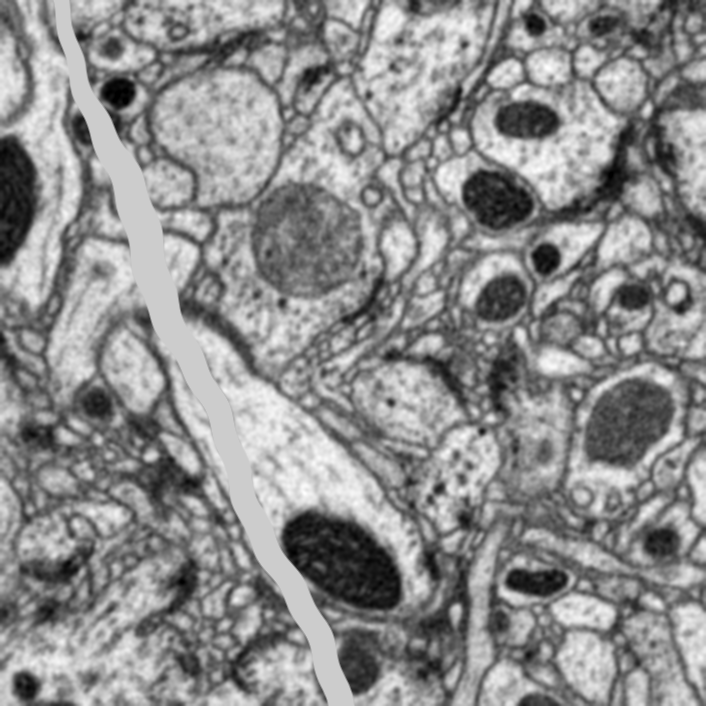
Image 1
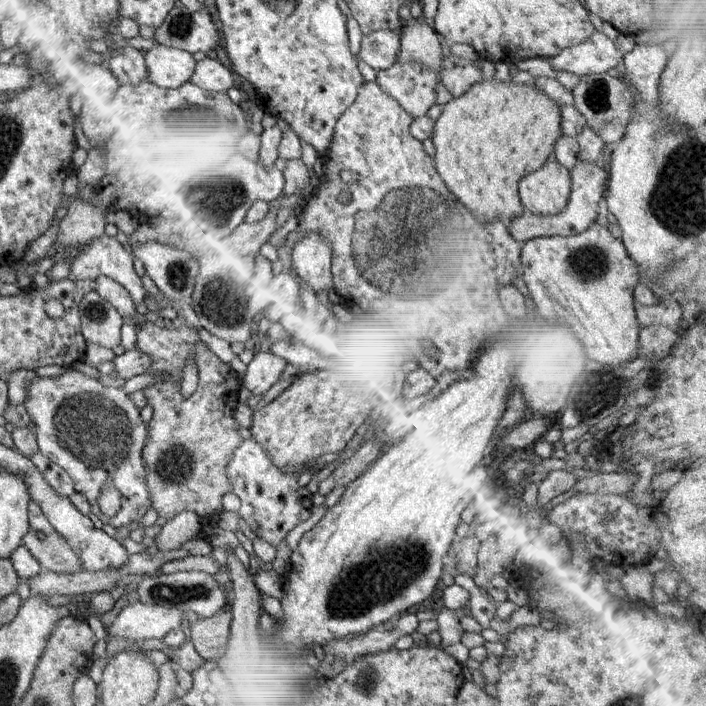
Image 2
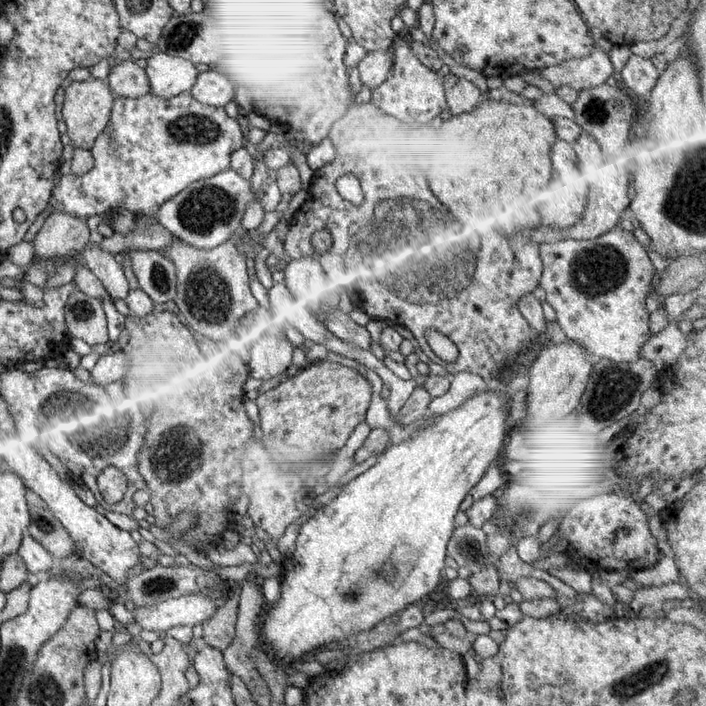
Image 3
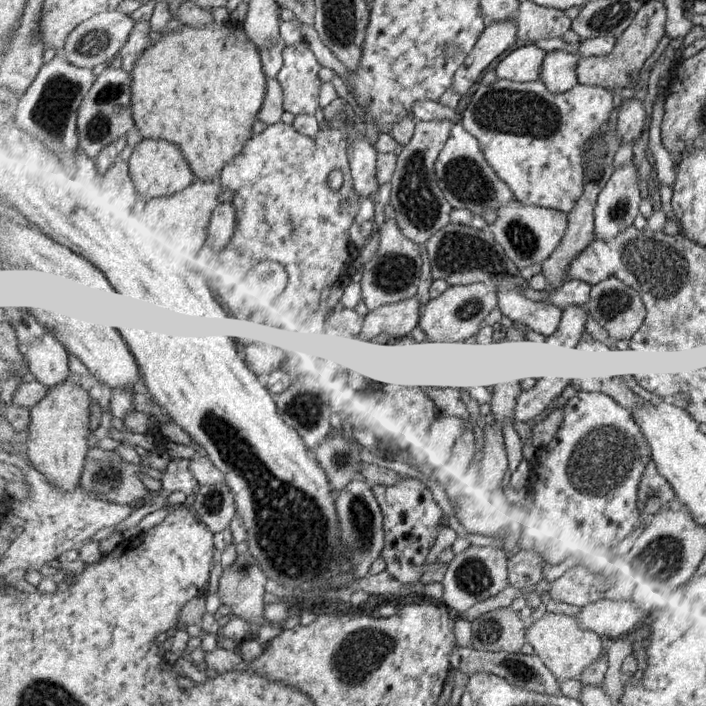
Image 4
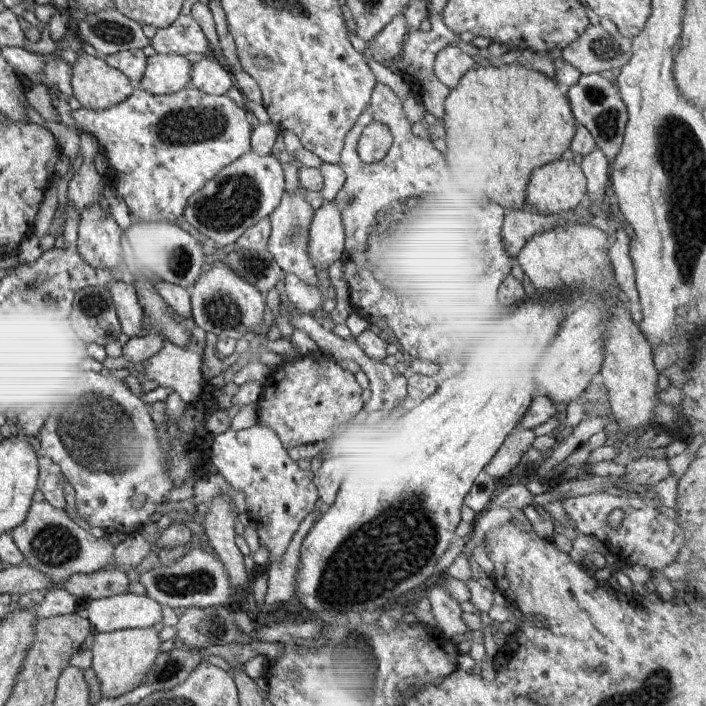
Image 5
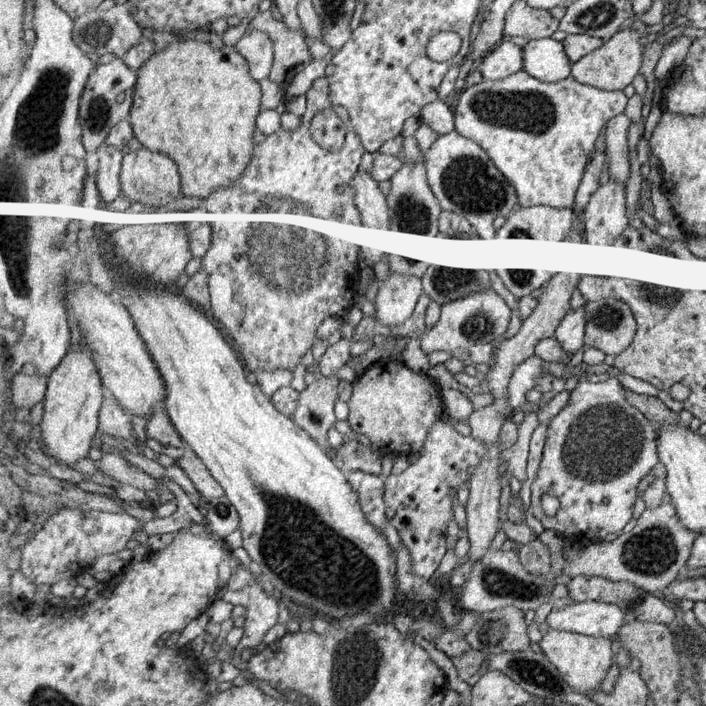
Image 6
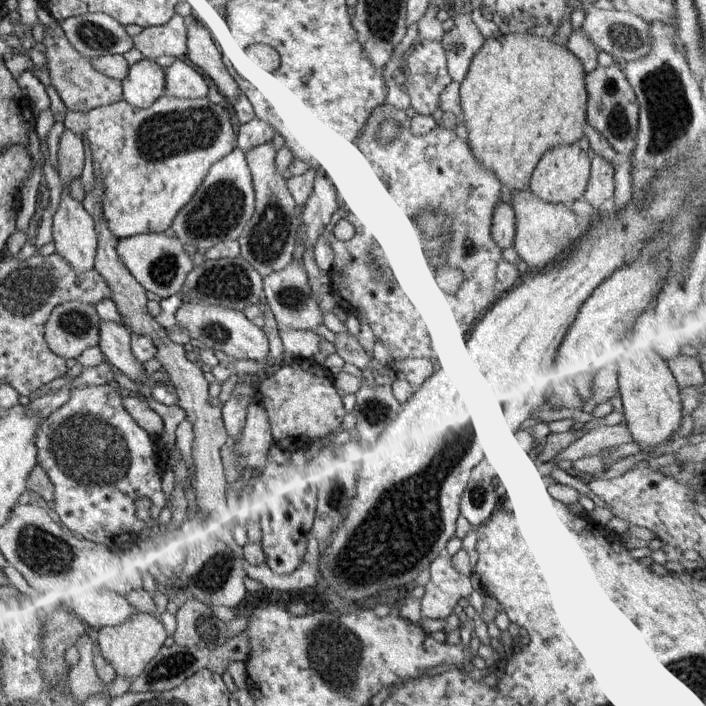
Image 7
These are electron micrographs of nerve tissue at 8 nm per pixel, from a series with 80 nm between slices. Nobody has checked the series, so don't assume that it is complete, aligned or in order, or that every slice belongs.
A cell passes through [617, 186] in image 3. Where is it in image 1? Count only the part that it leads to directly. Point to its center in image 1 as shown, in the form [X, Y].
[196, 223]

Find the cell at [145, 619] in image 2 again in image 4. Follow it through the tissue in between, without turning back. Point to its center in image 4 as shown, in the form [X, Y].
[611, 620]

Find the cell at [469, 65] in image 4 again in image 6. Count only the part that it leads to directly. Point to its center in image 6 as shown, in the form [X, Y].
[490, 32]

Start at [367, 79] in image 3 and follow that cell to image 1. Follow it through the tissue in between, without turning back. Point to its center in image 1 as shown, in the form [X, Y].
[342, 44]

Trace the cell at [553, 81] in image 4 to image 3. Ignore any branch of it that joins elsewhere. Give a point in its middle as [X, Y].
[168, 75]

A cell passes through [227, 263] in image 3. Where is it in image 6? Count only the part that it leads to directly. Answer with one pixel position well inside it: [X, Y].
[480, 318]

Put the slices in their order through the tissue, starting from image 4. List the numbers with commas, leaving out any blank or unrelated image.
4, 7, 6, 5, 1, 2, 3

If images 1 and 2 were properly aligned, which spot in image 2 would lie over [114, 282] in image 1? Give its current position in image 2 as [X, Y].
[571, 270]

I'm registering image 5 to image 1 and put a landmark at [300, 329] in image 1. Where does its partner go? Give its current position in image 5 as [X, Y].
[418, 334]

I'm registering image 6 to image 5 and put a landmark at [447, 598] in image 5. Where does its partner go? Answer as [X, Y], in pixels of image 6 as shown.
[258, 614]

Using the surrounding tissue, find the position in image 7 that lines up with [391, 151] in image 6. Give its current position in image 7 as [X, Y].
[293, 174]

